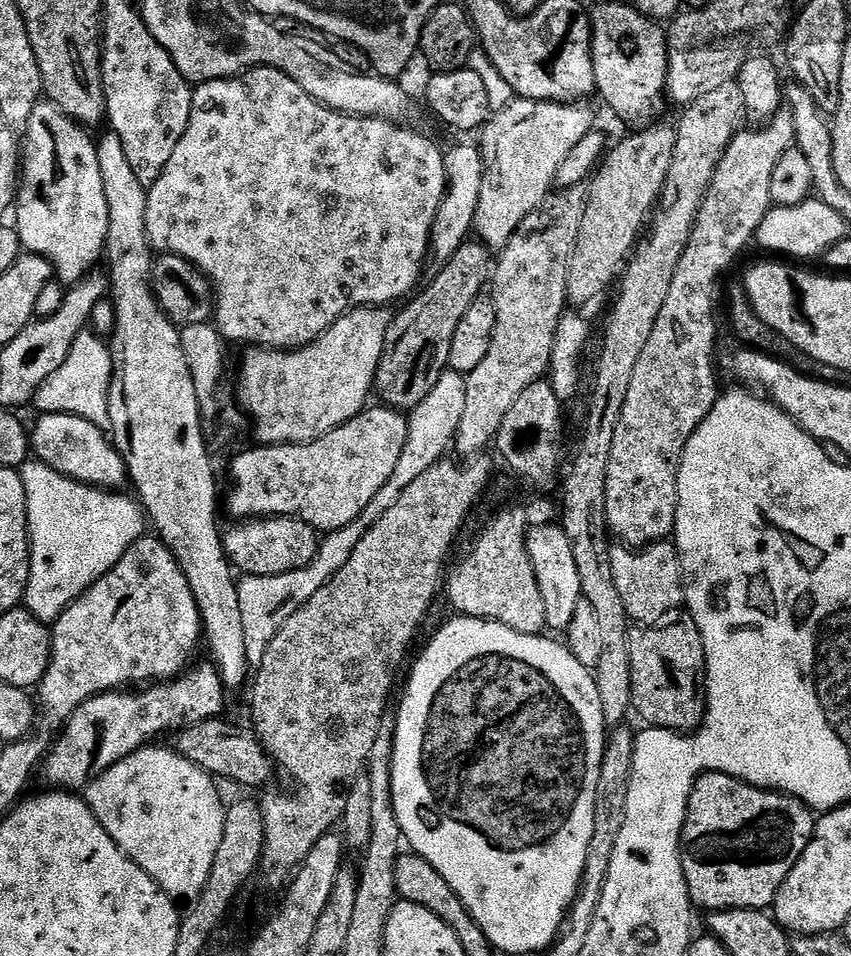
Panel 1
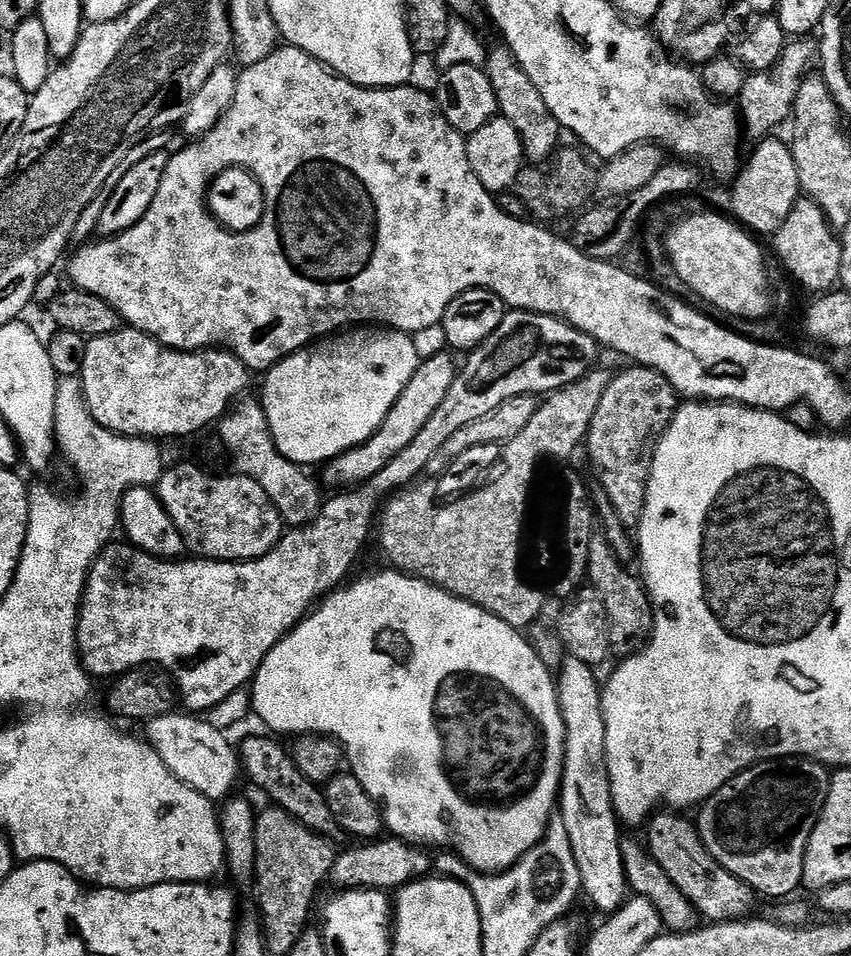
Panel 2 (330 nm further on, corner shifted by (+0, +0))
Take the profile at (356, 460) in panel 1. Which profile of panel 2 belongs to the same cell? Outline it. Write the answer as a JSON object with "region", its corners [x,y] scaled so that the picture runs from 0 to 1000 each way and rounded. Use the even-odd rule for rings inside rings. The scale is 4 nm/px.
{"region":[[[523,366],[512,372],[506,372],[504,377],[495,377],[486,395],[482,395],[477,408],[472,408],[468,421],[463,423],[458,433],[454,435],[442,453],[430,462],[425,462],[418,469],[404,473],[400,477],[394,477],[391,481],[380,486],[381,502],[378,501],[378,506],[382,512],[414,513],[429,506],[435,500],[439,500],[439,496],[444,496],[444,492],[450,492],[465,476],[472,475],[472,471],[477,471],[477,467],[482,467],[482,462],[486,462],[486,458],[491,458],[496,446],[501,446],[501,441],[505,441],[510,429],[515,429],[515,425],[519,425],[519,416],[524,416],[529,404],[533,404],[538,377],[536,381],[535,374],[530,371],[535,372],[530,367]]]}

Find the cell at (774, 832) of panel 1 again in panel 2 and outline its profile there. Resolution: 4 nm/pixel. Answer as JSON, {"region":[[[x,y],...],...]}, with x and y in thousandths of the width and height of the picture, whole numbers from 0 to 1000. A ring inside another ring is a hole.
{"region":[[[924,791],[920,793],[908,793],[884,800],[874,808],[868,808],[863,815],[853,818],[853,822],[848,822],[835,833],[828,837],[821,846],[823,858],[820,857],[820,865],[825,881],[830,881],[830,885],[834,889],[834,893],[839,893],[839,897],[844,902],[848,902],[848,906],[853,906],[853,910],[858,910],[858,914],[863,914],[872,923],[877,923],[894,938],[898,937],[921,937],[917,939],[926,939],[931,932],[938,930],[945,924],[945,894],[947,893],[947,885],[952,872],[957,868],[959,858],[964,854],[964,848],[968,845],[968,840],[973,834],[975,826],[975,818],[978,817],[974,804],[969,800],[964,799],[959,795],[947,795],[942,791]]]}

